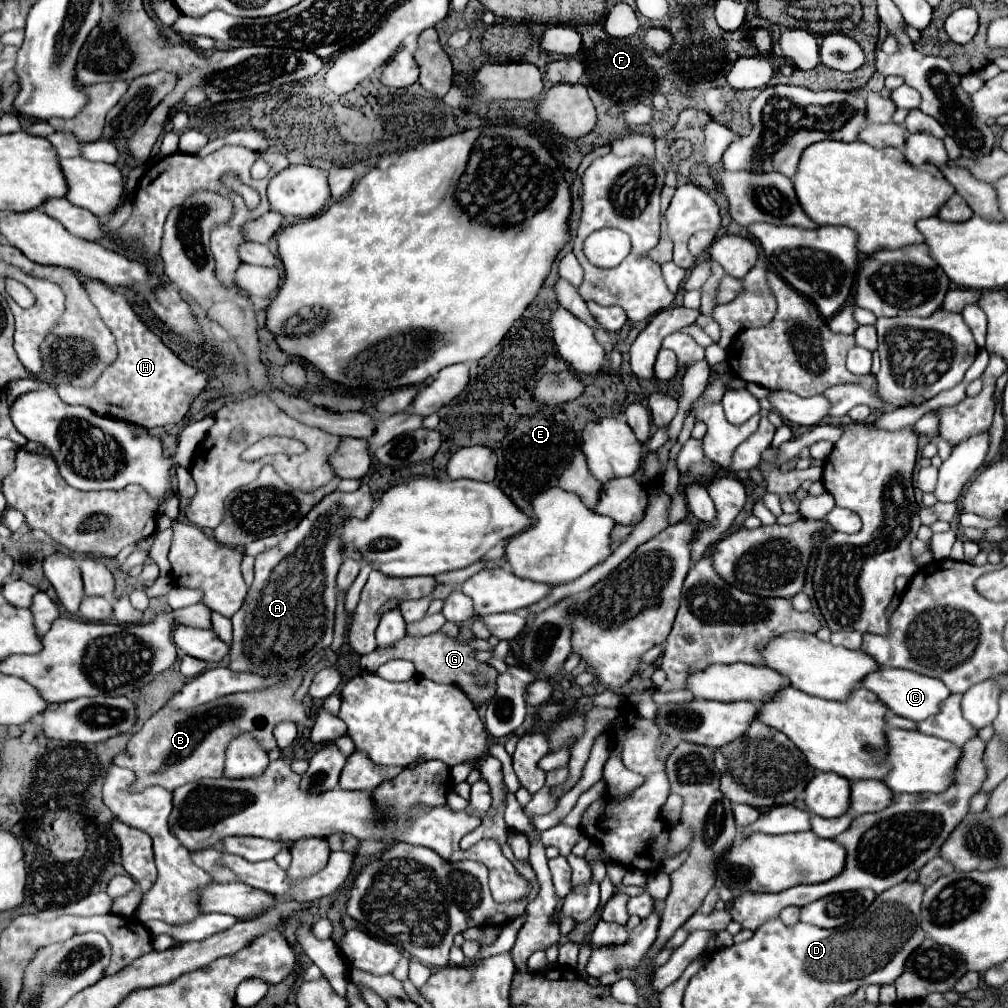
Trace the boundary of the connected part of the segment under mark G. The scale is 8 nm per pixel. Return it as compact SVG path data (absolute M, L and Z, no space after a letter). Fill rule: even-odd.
M467 626L461 628L461 632L459 632L457 638L451 638L451 636L443 634L441 630L439 630L439 632L433 632L433 634L429 634L429 636L423 636L423 638L407 636L407 638L403 638L403 640L399 640L399 642L397 642L393 648L389 648L389 650L375 650L375 652L371 652L371 654L361 656L359 664L361 664L363 670L375 672L377 666L379 666L379 664L385 664L387 660L393 660L393 658L409 660L409 662L415 664L419 676L429 678L429 680L433 680L433 682L441 682L441 684L455 684L455 686L459 686L459 688L469 696L469 700L481 700L481 706L483 706L483 704L489 702L489 698L493 698L495 692L497 692L495 688L497 688L497 676L499 676L499 672L497 672L493 666L485 664L485 662L477 662L477 658L475 658L477 648L471 646L469 640L475 640L475 634L473 634L473 630L467 628ZM473 672L483 672L483 674L489 676L487 688L477 688L477 686L475 686L475 682L473 682Z

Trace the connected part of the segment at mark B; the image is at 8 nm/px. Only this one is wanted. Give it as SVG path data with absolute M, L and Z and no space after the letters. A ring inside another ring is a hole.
M313 658L309 664L301 666L287 684L271 690L229 694L191 710L163 706L143 724L137 734L131 736L125 752L115 758L115 764L135 772L135 790L143 790L147 786L163 786L167 790L175 790L187 782L201 778L221 778L225 768L225 750L233 738L241 736L241 732L251 732L261 748L265 752L271 752L277 748L273 728L279 722L301 722L305 718L303 704L293 700L293 692L301 684L305 670L315 660L319 658Z

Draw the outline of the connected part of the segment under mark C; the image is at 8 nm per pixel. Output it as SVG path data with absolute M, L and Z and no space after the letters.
M879 668L875 672L871 672L869 676L865 676L865 680L861 682L867 690L871 690L877 698L881 698L883 704L887 704L887 708L903 718L909 718L913 722L921 722L933 714L937 714L939 704L951 694L945 684L941 684L941 680L931 678L931 676L921 676L917 672L909 672L909 670L897 670L897 668Z

